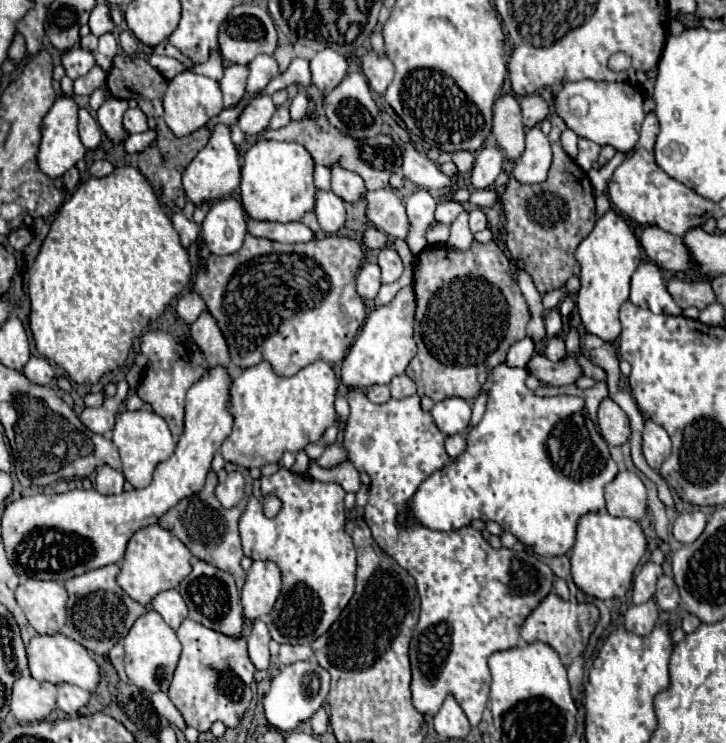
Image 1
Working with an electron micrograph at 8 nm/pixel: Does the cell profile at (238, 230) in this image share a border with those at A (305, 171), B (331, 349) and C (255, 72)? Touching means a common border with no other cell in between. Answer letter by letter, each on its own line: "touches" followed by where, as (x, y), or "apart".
A: touches (242, 206)
B: touches (233, 252)
C: apart

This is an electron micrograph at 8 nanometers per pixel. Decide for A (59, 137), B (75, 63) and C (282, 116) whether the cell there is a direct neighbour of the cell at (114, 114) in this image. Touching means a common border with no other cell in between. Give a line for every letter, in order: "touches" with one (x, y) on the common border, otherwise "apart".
A: apart
B: apart
C: apart

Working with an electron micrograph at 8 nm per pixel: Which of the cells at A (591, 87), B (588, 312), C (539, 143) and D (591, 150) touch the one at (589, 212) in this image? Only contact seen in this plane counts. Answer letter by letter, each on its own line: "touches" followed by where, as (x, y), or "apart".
A: touches (562, 120)
B: touches (580, 243)
C: touches (548, 169)
D: touches (579, 166)

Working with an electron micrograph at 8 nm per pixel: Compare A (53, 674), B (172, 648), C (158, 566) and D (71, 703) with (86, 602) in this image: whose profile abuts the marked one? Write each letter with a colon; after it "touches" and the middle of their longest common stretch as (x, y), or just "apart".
A: touches (78, 643)
B: touches (133, 624)
C: touches (125, 591)
D: apart

